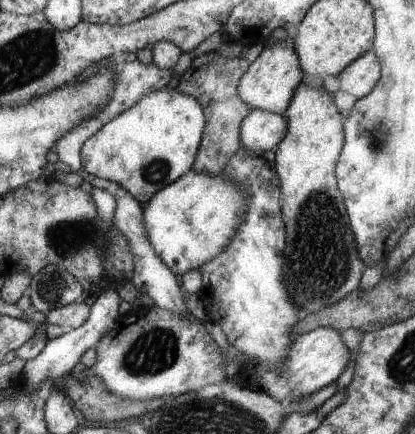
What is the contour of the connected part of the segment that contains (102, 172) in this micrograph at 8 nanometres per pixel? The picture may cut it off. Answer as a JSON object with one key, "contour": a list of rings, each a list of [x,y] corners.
{"contour":[[[169,86],[150,91],[83,144],[84,168],[94,176],[118,183],[138,202],[148,204],[159,190],[194,170],[204,130],[206,111],[199,100]]]}

